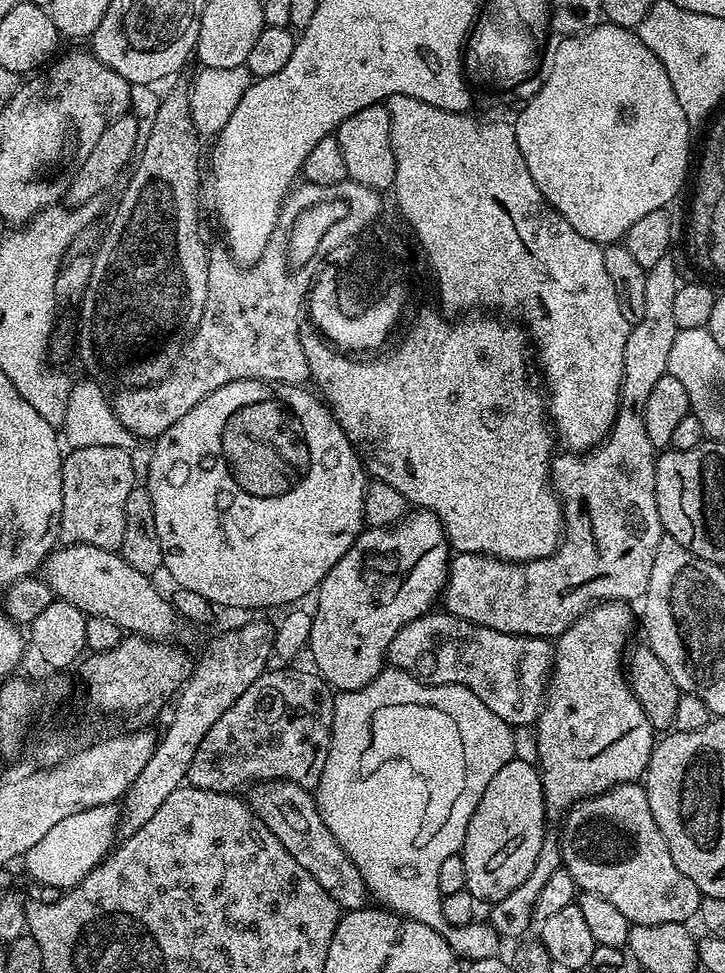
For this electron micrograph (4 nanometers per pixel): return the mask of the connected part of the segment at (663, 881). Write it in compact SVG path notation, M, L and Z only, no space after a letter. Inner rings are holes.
M643 783L619 784L602 794L579 800L568 809L563 820L564 825L558 835L560 858L563 867L574 878L577 889L607 898L619 912L626 914L631 925L683 924L699 913L702 897L698 886L694 886L694 882L690 882L690 878L686 878L686 874L674 866L666 838L662 838L654 822L654 814L650 814L650 802L646 798Z

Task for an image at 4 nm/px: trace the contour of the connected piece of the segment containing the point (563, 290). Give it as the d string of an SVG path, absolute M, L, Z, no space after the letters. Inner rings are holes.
M406 94L390 97L386 101L386 107L390 114L390 146L394 150L396 163L395 207L398 212L407 212L403 221L412 220L420 239L424 241L424 247L431 252L431 260L440 269L440 277L443 277L444 300L447 301L447 305L453 309L467 303L475 304L483 301L483 304L500 305L500 309L509 317L523 321L534 345L535 355L536 352L540 355L540 364L544 367L544 380L548 383L546 403L555 439L559 443L561 440L564 443L563 447L573 454L583 454L588 449L595 448L612 429L620 405L620 387L624 377L622 354L626 350L626 338L630 331L629 322L623 316L622 309L618 307L618 294L614 294L610 274L606 274L604 248L590 238L582 238L582 234L578 234L578 230L574 230L574 226L570 226L570 222L566 222L566 218L562 218L562 214L558 214L558 210L554 210L550 202L546 202L542 190L534 186L534 178L530 178L530 170L526 170L526 158L522 158L518 150L516 129L511 123L503 124L500 120L475 120L472 114L442 110L438 106L430 106L430 102L422 102Z

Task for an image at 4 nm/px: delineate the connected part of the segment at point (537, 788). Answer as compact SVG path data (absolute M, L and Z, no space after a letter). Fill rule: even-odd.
M513 758L490 778L490 786L482 793L482 802L478 802L478 810L470 818L470 826L464 835L462 855L466 866L466 891L477 902L495 902L506 898L510 890L518 890L522 882L534 870L534 862L538 862L538 850L542 850L542 842L546 838L544 832L544 791L540 781L540 773L536 764L527 764Z

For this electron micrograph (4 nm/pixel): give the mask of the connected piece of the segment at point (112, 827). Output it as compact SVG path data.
M115 803L94 806L90 810L82 810L82 814L70 814L70 818L58 822L58 826L50 826L50 834L45 834L35 846L30 846L22 864L28 867L28 872L37 880L37 885L61 890L73 888L109 855L118 836L119 822L120 812Z

